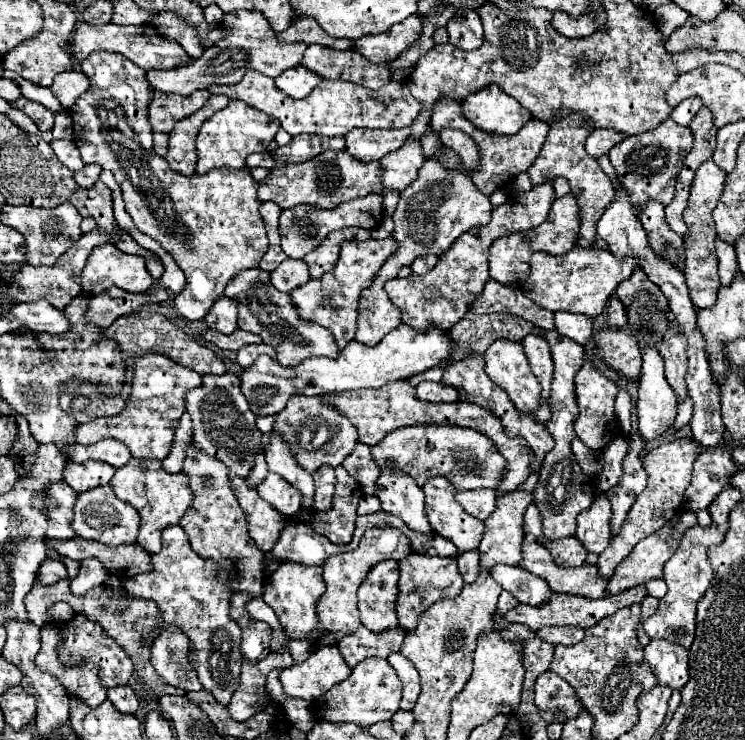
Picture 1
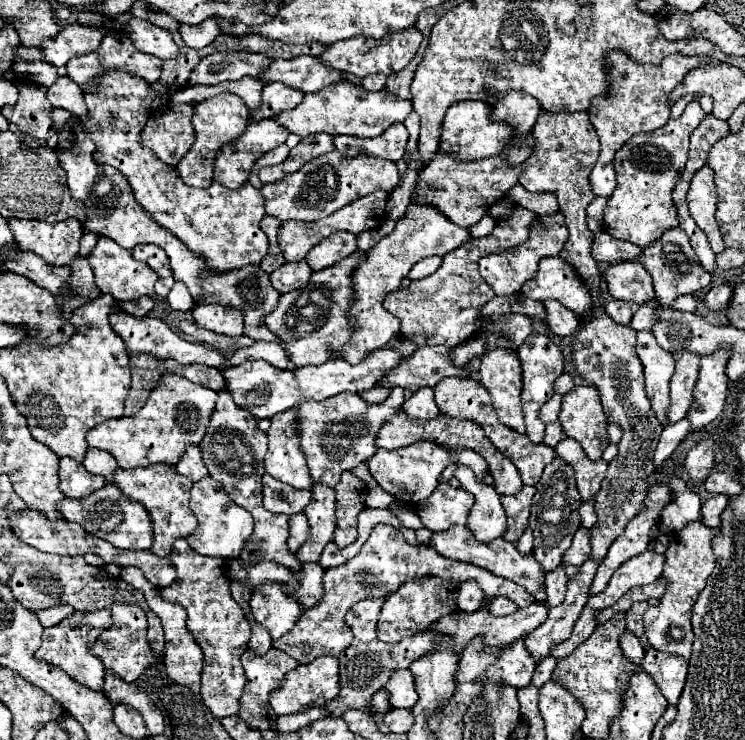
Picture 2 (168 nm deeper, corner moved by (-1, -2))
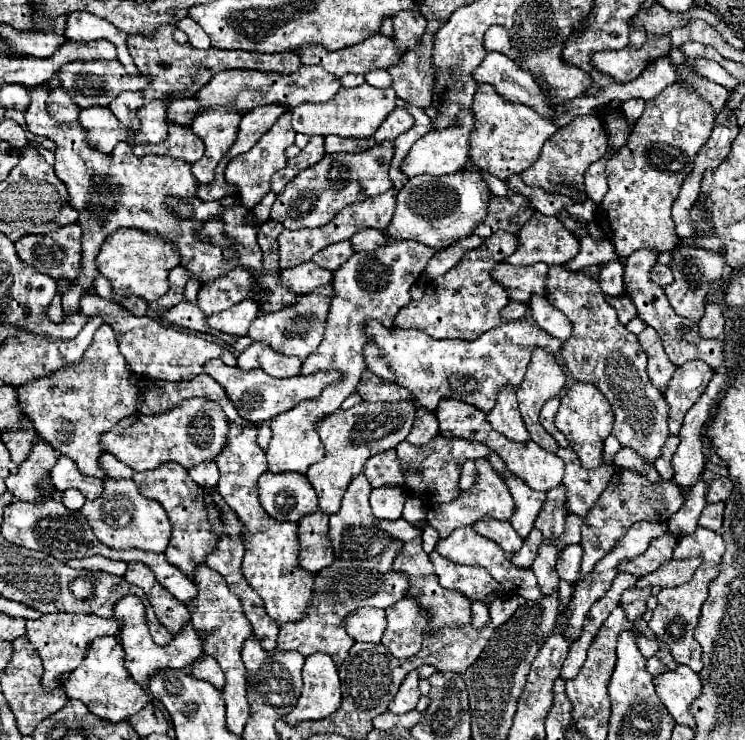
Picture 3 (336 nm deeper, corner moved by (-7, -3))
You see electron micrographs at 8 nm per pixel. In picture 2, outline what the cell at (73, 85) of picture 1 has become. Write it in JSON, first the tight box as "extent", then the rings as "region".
{"extent":[47,76,87,118],"region":[[[59,76],[57,78],[57,82],[47,92],[47,100],[51,102],[51,106],[65,108],[77,118],[87,114],[83,92],[81,92],[79,84],[75,84],[69,76]]]}

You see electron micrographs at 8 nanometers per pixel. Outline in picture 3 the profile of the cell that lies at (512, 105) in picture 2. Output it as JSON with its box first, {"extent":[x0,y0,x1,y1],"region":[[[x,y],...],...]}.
{"extent":[469,85,557,179],"region":[[[491,85],[477,87],[471,113],[473,117],[477,117],[477,121],[469,137],[469,157],[477,167],[493,173],[499,179],[507,179],[513,173],[529,169],[529,165],[537,161],[547,137],[551,137],[557,131],[557,127],[551,121],[535,113],[531,107],[503,101]]]}

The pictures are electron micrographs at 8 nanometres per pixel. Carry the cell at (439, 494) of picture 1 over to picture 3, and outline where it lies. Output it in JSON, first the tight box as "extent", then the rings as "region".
{"extent":[427,458,515,539],"region":[[[480,458],[476,461],[476,472],[479,475],[479,479],[471,489],[463,491],[461,497],[457,501],[451,501],[451,503],[443,503],[443,505],[433,505],[429,507],[427,511],[427,523],[437,529],[439,537],[445,539],[449,537],[455,529],[459,527],[467,527],[467,525],[475,525],[479,519],[485,519],[485,517],[493,517],[493,519],[499,519],[499,521],[509,521],[511,515],[513,515],[513,509],[515,509],[515,503],[513,503],[513,497],[505,481],[493,471],[493,467],[489,465],[489,461],[486,458]]]}

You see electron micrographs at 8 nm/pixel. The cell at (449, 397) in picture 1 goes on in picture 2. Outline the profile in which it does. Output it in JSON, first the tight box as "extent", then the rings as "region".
{"extent":[403,388,439,420],"region":[[[421,388],[419,392],[415,392],[409,400],[403,402],[403,410],[409,418],[413,420],[431,420],[435,416],[439,416],[439,408],[435,408],[435,400],[433,400],[433,390],[431,388]]]}

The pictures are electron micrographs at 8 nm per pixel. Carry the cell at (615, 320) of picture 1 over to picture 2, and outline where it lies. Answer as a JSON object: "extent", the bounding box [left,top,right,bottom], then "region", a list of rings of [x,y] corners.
{"extent":[605,300,633,326],"region":[[[611,300],[611,302],[605,306],[605,310],[607,310],[607,314],[609,314],[615,322],[619,322],[619,324],[623,324],[623,326],[627,326],[627,324],[631,322],[633,308],[631,308],[627,302]]]}

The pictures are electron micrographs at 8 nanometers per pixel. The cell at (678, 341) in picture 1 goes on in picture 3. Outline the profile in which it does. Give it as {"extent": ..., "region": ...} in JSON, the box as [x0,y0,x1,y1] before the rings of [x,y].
{"extent":[665,361,713,435],"region":[[[689,361],[675,369],[667,389],[665,389],[665,401],[669,403],[669,433],[677,435],[681,429],[681,421],[689,407],[701,397],[705,391],[705,385],[709,383],[709,377],[713,377],[713,369],[705,365],[703,361]]]}

